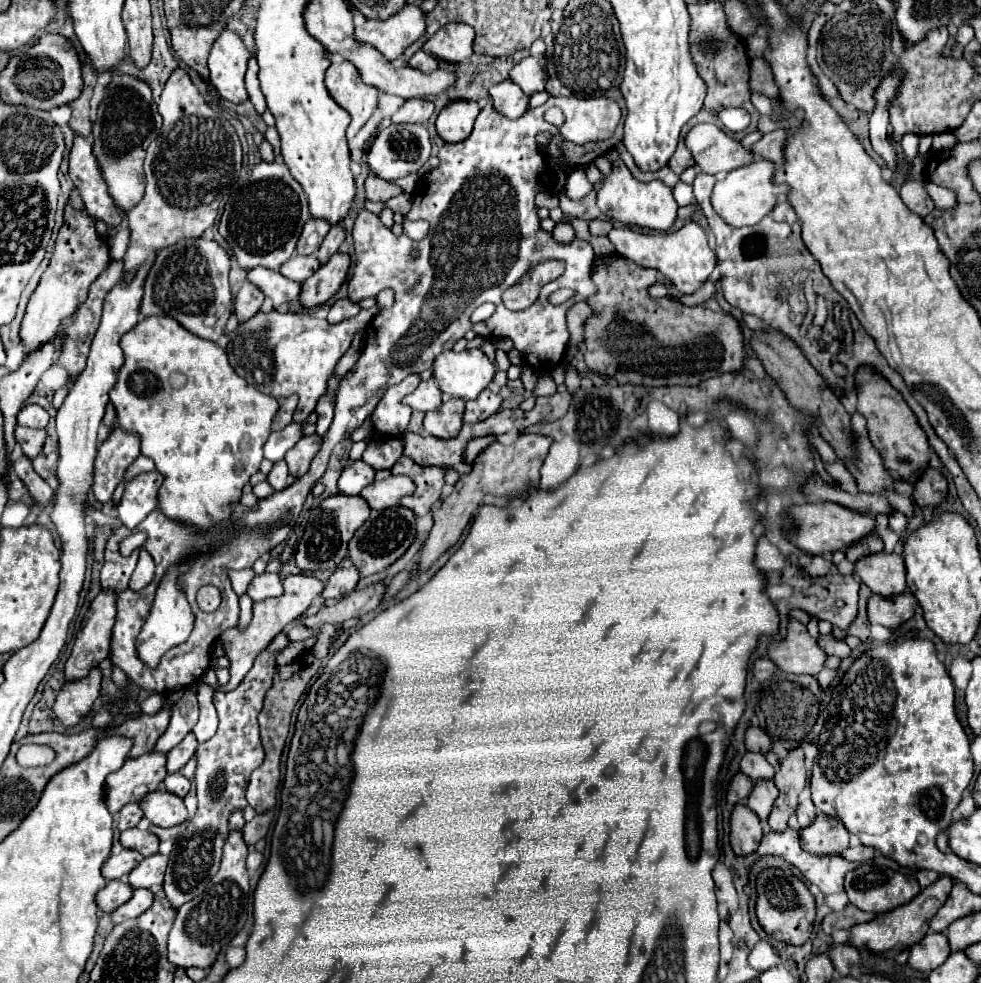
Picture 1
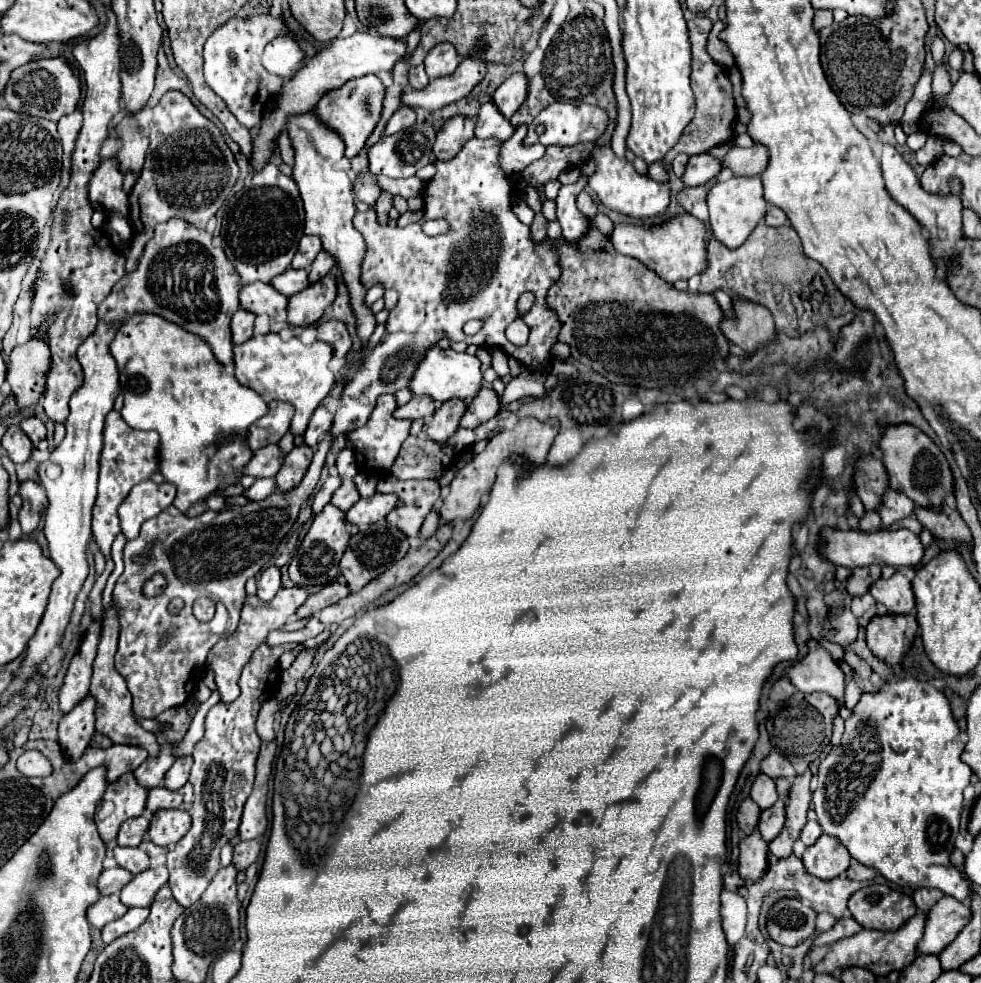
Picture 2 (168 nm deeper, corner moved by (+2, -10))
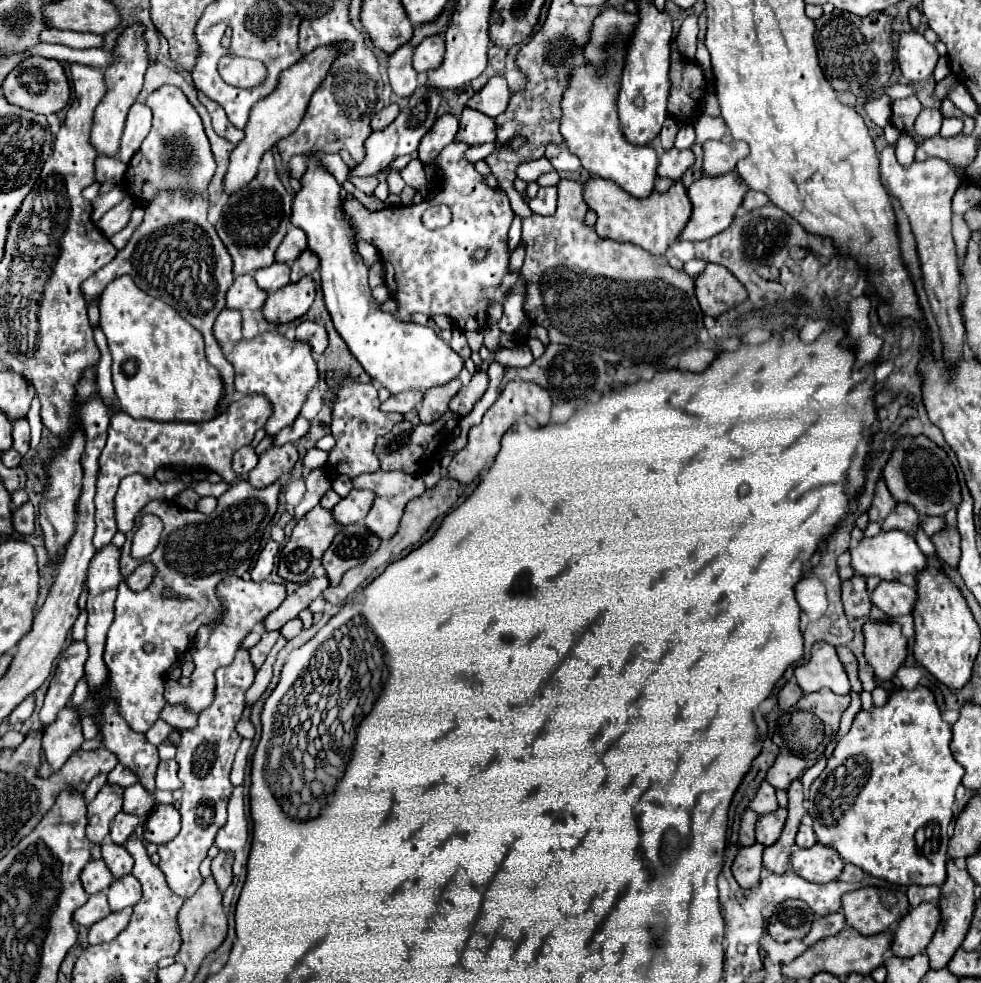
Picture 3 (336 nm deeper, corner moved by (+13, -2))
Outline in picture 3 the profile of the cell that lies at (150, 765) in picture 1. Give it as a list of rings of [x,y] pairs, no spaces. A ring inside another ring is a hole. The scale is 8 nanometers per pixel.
[[[106,784],[98,796],[88,804],[88,828],[86,836],[94,844],[102,844],[102,840],[110,832],[112,818],[122,810],[122,788]]]

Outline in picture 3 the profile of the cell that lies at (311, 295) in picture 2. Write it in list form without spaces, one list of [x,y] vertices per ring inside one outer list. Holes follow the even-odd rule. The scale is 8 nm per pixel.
[[[302,278],[296,284],[288,284],[272,294],[268,294],[268,300],[262,306],[262,314],[266,322],[272,324],[288,324],[298,318],[302,318],[308,308],[312,306],[316,296],[312,278]]]

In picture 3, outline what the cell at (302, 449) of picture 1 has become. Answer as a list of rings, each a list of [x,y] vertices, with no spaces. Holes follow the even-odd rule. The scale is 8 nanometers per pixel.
[[[284,444],[280,448],[268,448],[260,454],[256,468],[248,474],[248,482],[256,488],[264,488],[268,484],[274,484],[276,480],[290,474],[298,460],[298,452],[294,444]]]

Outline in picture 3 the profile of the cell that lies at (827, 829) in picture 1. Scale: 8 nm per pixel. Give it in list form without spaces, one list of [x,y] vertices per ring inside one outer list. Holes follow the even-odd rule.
[[[816,844],[806,850],[796,850],[790,860],[792,870],[808,882],[828,884],[840,876],[844,870],[844,862],[836,854],[836,850]]]

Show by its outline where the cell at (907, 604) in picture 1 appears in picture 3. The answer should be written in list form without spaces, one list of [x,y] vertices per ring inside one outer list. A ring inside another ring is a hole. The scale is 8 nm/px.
[[[894,620],[866,622],[864,624],[866,662],[874,668],[874,674],[880,682],[892,680],[896,670],[906,660],[906,638],[900,630],[900,624]]]

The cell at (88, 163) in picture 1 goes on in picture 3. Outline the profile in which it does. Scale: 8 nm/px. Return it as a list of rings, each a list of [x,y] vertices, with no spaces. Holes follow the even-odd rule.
[[[110,156],[96,158],[96,182],[124,180],[124,174],[126,174],[126,164],[120,162],[118,158],[110,158]]]

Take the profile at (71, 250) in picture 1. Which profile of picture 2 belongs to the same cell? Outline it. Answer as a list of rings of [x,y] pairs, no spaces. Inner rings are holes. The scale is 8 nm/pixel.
[[[45,318],[43,326],[39,326],[39,334],[17,346],[9,356],[7,382],[11,384],[11,390],[21,408],[39,402],[45,388],[47,366],[51,364],[47,342],[43,342],[43,334],[47,334],[47,322],[49,318]]]

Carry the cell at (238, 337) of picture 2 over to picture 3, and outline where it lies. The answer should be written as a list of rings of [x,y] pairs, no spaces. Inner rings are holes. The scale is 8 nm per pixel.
[[[222,310],[218,314],[218,318],[214,322],[214,336],[222,348],[228,348],[242,340],[240,322],[242,322],[242,318],[240,318],[238,310]]]

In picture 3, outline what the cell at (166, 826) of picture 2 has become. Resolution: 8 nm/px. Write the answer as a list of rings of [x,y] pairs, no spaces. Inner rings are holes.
[[[158,804],[144,826],[144,838],[152,844],[166,844],[180,832],[180,812],[170,804]]]

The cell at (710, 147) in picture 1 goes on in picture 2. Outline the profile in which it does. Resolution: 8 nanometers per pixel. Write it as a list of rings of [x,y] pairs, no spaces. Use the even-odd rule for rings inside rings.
[[[699,154],[689,160],[681,180],[685,186],[701,186],[713,180],[721,170],[723,170],[723,162],[719,158],[711,154]]]

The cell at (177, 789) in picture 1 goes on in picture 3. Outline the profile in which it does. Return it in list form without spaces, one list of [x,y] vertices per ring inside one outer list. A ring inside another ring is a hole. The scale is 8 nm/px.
[[[132,784],[124,790],[124,812],[128,814],[136,814],[138,818],[146,818],[148,812],[154,806],[154,796],[148,794],[148,790],[144,790],[142,784]]]

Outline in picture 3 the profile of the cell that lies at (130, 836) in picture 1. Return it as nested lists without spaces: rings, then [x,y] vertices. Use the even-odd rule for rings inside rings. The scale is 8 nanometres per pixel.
[[[112,842],[102,844],[102,860],[106,862],[106,866],[110,868],[110,872],[116,880],[130,874],[132,866],[134,866],[134,858],[128,854],[128,850],[124,846],[118,846]]]

